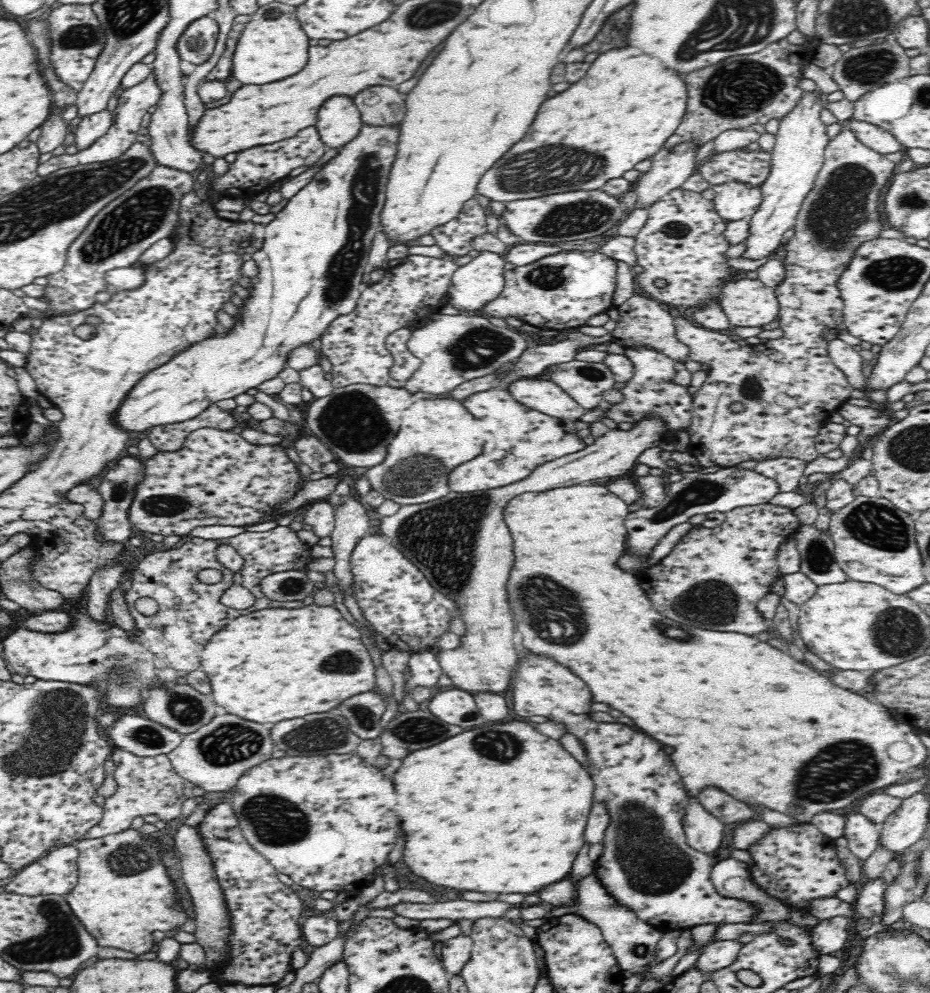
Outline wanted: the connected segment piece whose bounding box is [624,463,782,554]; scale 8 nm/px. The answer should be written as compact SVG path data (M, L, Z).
M664 466L667 474L679 473L681 479L670 483L666 491L665 499L654 508L643 506L636 512L630 512L626 518L626 530L630 536L630 548L639 554L651 554L652 548L668 534L670 528L676 524L688 522L694 514L708 514L710 512L728 512L742 506L754 506L768 503L781 490L776 479L764 476L754 469L746 469L738 466L719 468L716 472L703 472L690 470L683 472L677 466Z

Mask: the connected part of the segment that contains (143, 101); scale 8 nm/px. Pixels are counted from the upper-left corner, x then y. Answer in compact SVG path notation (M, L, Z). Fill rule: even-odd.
M152 72L148 74L140 84L123 90L121 97L118 100L112 116L112 124L109 126L108 132L103 134L96 142L92 143L87 150L76 152L76 154L64 154L61 156L52 157L48 162L40 164L37 169L37 175L46 177L48 174L57 172L62 168L71 168L79 165L93 164L98 162L112 161L114 158L119 158L124 152L127 152L136 141L136 134L140 130L142 117L147 113L150 106L154 106L160 100L163 90L158 86L156 75Z

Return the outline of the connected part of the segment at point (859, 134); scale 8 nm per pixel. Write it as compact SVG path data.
M852 119L844 123L850 127L850 130L854 132L859 141L862 141L871 150L879 154L886 155L904 150L891 132L879 126L864 121L854 121Z

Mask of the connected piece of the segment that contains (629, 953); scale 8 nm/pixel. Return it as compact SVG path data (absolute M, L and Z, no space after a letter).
M590 874L582 882L578 882L576 892L578 894L576 894L574 904L554 908L552 916L561 917L564 914L578 914L578 916L586 918L588 922L596 924L600 928L605 941L612 948L617 963L622 970L633 972L639 970L644 964L648 964L650 960L654 960L656 944L662 938L662 933L651 924L645 923L636 915L636 912L616 902L616 898L600 884L596 874Z

